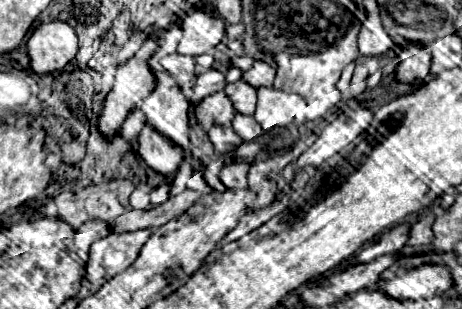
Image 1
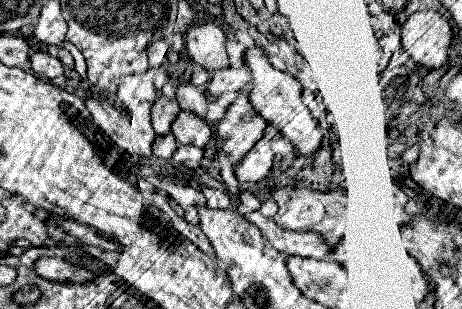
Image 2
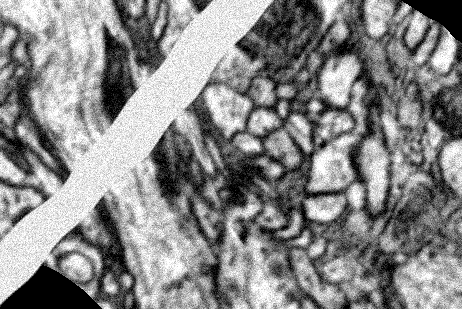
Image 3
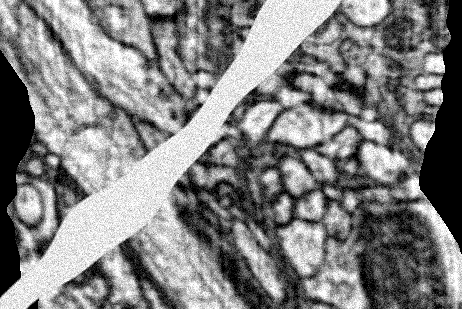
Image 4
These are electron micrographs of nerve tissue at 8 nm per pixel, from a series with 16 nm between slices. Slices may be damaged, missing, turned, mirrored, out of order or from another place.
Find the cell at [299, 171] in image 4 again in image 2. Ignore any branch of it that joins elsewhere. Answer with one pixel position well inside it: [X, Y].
[189, 130]

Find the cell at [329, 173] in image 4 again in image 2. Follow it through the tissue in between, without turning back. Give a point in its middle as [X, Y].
[189, 98]

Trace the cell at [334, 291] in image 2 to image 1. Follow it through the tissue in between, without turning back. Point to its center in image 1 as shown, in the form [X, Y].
[111, 255]

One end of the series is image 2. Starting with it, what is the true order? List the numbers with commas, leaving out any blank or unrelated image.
2, 1, 3, 4

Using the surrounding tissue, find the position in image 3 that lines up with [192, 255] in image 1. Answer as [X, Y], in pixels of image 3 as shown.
[229, 269]

